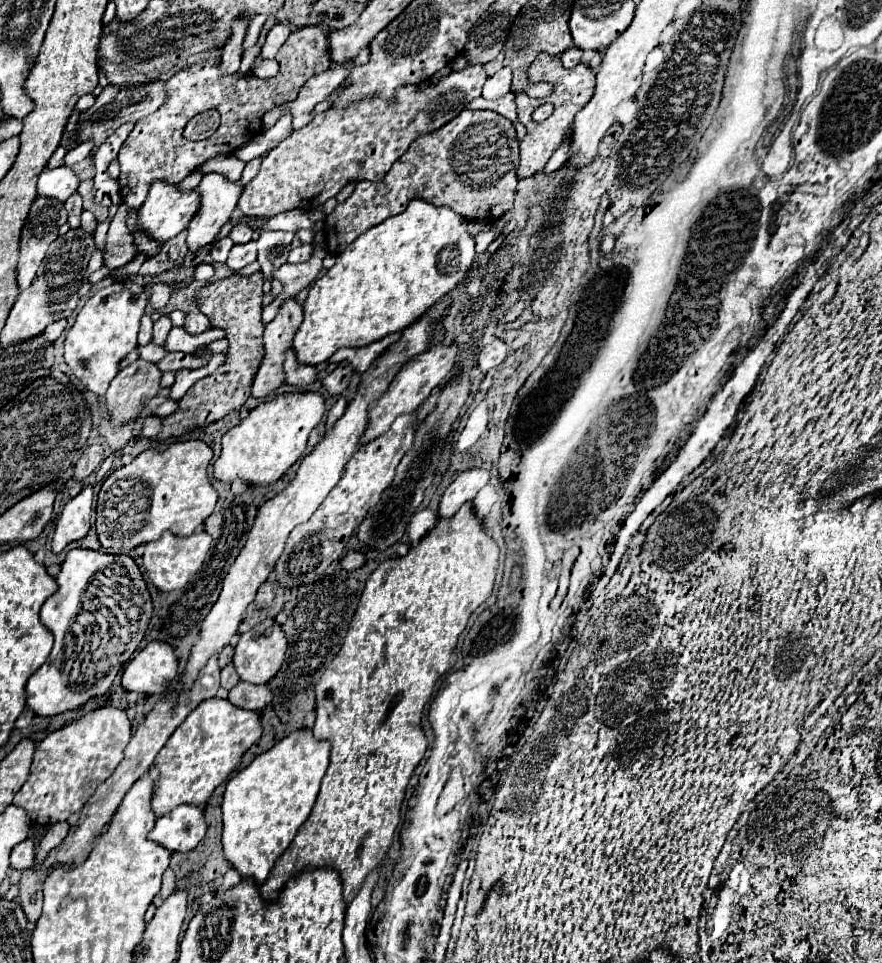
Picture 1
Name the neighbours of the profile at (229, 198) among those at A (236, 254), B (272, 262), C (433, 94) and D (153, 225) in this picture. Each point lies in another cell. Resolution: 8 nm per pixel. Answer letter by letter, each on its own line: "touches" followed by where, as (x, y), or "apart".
A: apart
B: apart
C: touches (240, 196)
D: touches (197, 209)

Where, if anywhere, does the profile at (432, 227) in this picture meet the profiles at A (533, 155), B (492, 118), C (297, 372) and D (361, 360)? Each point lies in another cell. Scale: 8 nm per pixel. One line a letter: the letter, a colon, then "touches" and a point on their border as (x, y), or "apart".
A: apart
B: touches (402, 212)
C: touches (300, 361)
D: touches (363, 346)

